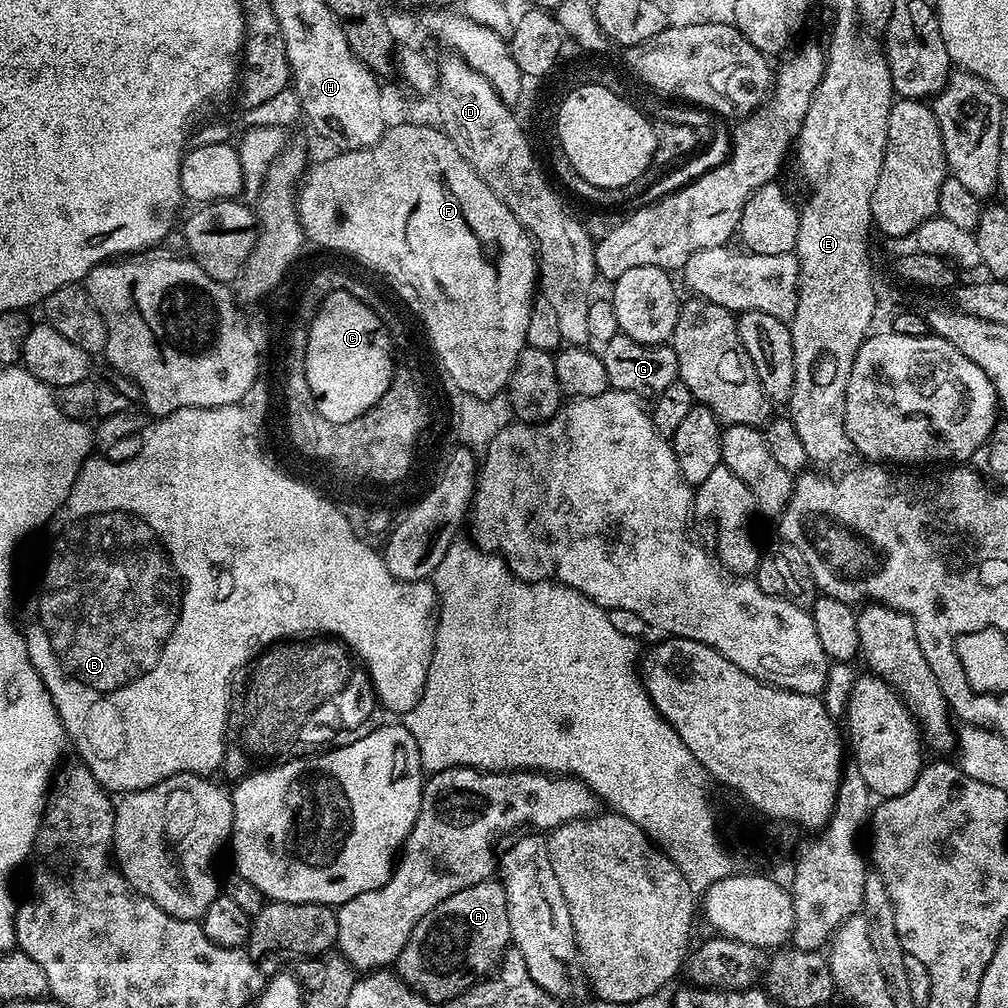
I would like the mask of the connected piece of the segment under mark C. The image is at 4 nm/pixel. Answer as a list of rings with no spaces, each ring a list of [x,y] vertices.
[[[334,292],[322,301],[317,316],[309,328],[308,348],[305,350],[306,378],[312,391],[314,406],[334,424],[348,423],[360,415],[366,414],[386,394],[391,384],[394,369],[394,353],[391,338],[376,316],[376,310],[367,303],[359,301],[350,293]]]

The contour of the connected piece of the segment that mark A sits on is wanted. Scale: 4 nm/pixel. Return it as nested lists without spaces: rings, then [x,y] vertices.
[[[496,878],[479,880],[477,884],[450,894],[450,898],[434,906],[430,914],[420,919],[418,926],[414,926],[406,946],[398,954],[394,971],[404,983],[423,996],[429,1005],[443,1006],[446,1001],[453,1000],[479,984],[481,980],[491,977],[499,969],[500,962],[511,944],[510,914],[504,885]]]

